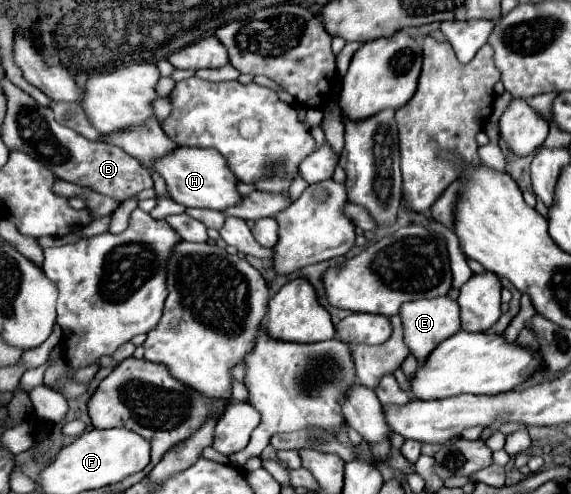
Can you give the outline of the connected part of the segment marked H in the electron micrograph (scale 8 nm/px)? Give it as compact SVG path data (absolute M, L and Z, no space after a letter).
M176 147L168 157L154 163L154 169L164 177L170 197L184 207L226 211L238 201L242 195L238 193L238 179L230 169L226 169L226 159L216 149L198 149L198 147Z

